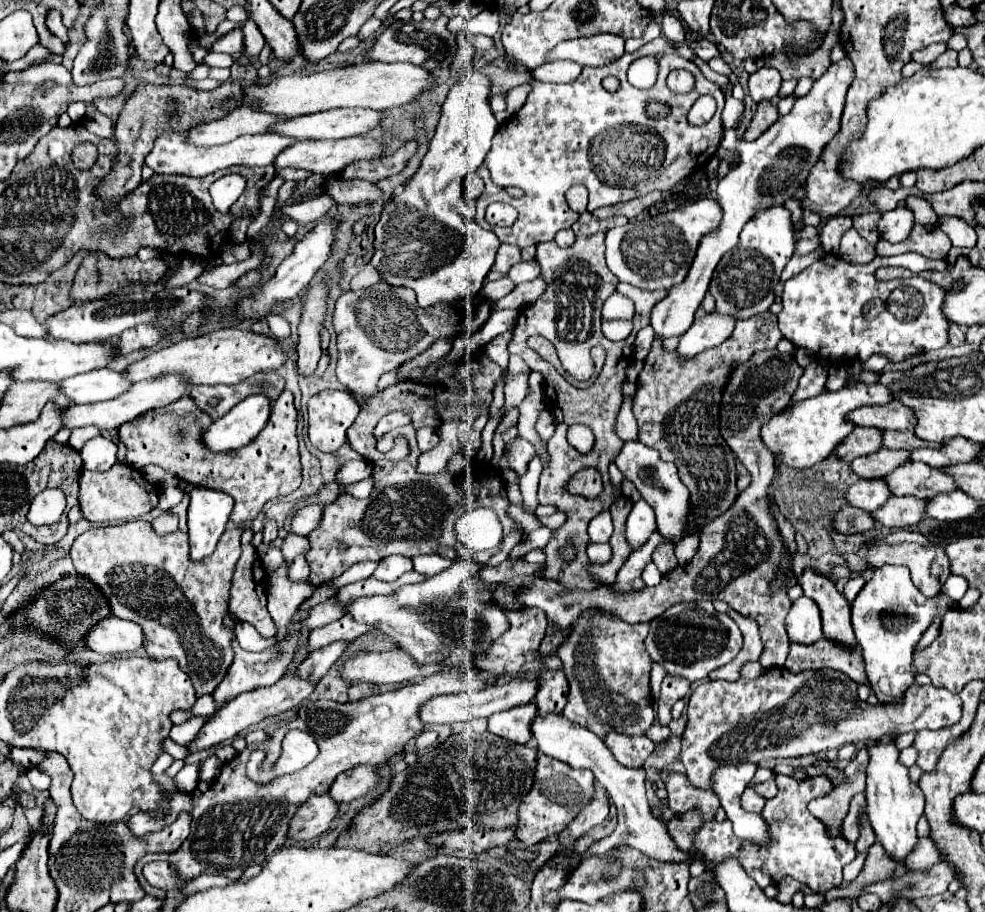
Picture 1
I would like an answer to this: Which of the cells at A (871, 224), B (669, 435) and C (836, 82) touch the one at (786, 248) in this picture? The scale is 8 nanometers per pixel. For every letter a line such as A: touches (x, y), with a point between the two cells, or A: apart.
A: apart
B: touches (751, 317)
C: touches (738, 239)

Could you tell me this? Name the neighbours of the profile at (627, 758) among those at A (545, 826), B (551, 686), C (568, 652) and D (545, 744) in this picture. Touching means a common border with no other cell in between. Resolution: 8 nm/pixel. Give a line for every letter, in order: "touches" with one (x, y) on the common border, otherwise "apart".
A: apart
B: apart
C: touches (623, 734)
D: touches (617, 760)

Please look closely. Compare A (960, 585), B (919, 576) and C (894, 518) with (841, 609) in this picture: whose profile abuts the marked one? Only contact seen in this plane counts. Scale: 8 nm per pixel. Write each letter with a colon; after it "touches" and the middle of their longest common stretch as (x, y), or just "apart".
A: apart
B: apart
C: apart

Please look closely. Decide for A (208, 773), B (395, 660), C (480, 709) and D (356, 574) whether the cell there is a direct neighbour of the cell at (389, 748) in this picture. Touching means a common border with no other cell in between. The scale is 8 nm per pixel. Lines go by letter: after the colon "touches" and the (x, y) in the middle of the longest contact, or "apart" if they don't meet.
A: touches (219, 773)
B: touches (418, 679)
C: touches (447, 694)
D: apart

